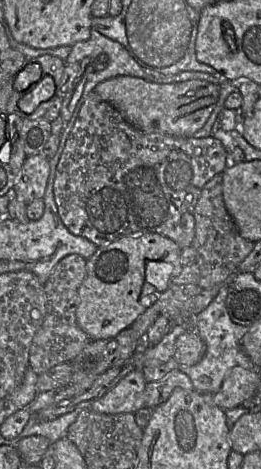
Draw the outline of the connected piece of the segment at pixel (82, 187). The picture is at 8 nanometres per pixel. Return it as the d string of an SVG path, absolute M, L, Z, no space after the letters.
M92 90L75 121L70 132L61 157L57 164L54 179L54 199L57 205L58 214L68 231L75 235L88 239L98 248L109 245L124 236L138 236L144 233L157 233L173 240L181 249L191 246L195 237L195 206L200 198L202 188L215 175L223 173L227 167L227 152L221 141L213 136L194 138L176 137L163 133L147 133L136 129L129 124L120 112L110 103Z

